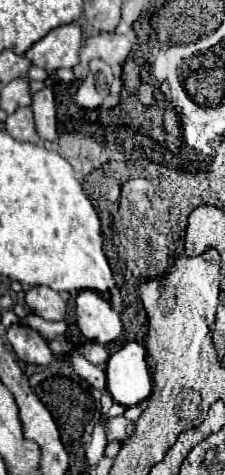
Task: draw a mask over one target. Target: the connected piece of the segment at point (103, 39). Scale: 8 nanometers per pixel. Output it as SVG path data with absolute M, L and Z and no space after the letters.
M104 32L104 34L96 34L96 36L90 36L82 50L80 50L80 64L74 70L76 78L78 80L84 80L86 74L88 74L88 68L86 64L94 58L102 58L106 64L114 66L114 64L124 64L126 56L130 54L132 50L132 42L122 36L122 34L114 34L114 32Z

